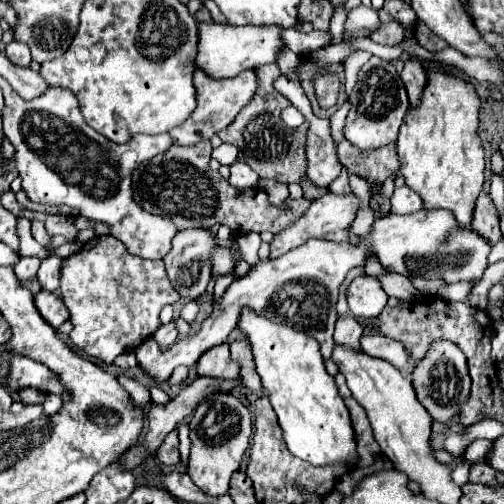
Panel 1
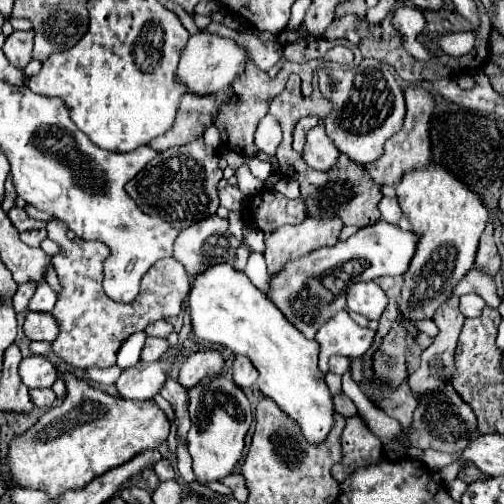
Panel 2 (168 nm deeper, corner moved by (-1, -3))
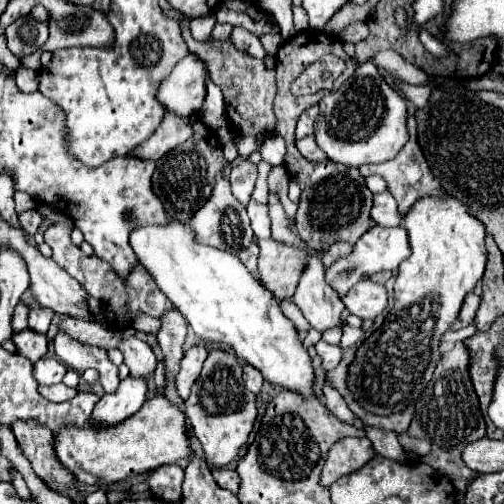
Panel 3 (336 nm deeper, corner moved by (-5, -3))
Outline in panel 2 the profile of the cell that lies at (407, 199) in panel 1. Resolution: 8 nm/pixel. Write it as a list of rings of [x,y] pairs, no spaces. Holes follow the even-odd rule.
[[[383,197],[379,201],[379,213],[381,213],[383,221],[397,225],[397,221],[401,219],[401,209],[397,205],[397,197]]]

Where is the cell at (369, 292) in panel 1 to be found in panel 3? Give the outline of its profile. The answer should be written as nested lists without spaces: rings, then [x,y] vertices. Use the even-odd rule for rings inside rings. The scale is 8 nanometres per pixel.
[[[371,279],[357,283],[343,299],[345,307],[361,319],[375,319],[387,307],[387,289]]]

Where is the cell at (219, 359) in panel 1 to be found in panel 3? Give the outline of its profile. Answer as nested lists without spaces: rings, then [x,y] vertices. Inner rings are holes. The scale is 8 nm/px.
[[[191,347],[183,361],[181,361],[181,371],[177,375],[177,391],[183,399],[189,397],[191,393],[191,387],[193,387],[193,381],[199,377],[201,373],[201,367],[203,367],[203,361],[207,357],[207,349],[205,347]]]

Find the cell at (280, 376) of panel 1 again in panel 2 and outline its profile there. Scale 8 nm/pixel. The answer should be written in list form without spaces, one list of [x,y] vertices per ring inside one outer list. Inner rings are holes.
[[[221,263],[195,275],[189,287],[189,315],[193,333],[201,341],[223,345],[231,349],[235,355],[245,355],[251,359],[251,363],[259,371],[257,379],[259,391],[265,397],[271,397],[291,419],[295,419],[301,425],[301,431],[309,443],[323,443],[327,439],[327,433],[333,427],[335,411],[333,411],[333,397],[317,367],[319,345],[317,341],[309,341],[307,337],[303,337],[303,333],[297,331],[287,321],[287,317],[273,305],[273,301],[263,291],[259,291],[243,271],[233,269],[229,263]]]

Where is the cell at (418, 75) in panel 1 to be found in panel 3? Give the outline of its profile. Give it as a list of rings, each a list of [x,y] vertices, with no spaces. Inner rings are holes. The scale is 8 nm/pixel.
[[[409,123],[407,129],[409,129],[409,141],[403,145],[403,149],[393,159],[385,161],[385,163],[377,163],[377,165],[363,165],[363,167],[359,167],[363,177],[381,175],[387,181],[387,189],[395,197],[401,215],[407,213],[411,209],[411,205],[415,201],[419,201],[421,197],[437,195],[437,191],[441,189],[437,177],[433,177],[433,173],[431,173],[431,169],[429,169],[429,165],[427,165],[427,161],[425,161],[425,157],[421,153],[421,147],[417,143],[417,123]]]

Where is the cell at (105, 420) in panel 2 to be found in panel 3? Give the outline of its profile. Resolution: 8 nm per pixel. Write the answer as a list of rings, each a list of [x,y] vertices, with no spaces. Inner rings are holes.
[[[157,395],[149,399],[133,417],[117,425],[95,425],[85,423],[83,427],[65,423],[55,433],[55,453],[65,469],[71,469],[75,481],[85,485],[109,485],[157,469],[159,465],[177,463],[191,455],[189,439],[185,435],[187,417],[171,405],[165,397]]]

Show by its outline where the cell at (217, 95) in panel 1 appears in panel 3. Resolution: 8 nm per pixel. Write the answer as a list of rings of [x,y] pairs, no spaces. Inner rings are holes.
[[[165,113],[159,129],[151,135],[151,139],[135,147],[131,155],[147,159],[163,157],[169,149],[185,143],[193,135],[193,123],[195,117],[177,117],[177,113]]]

